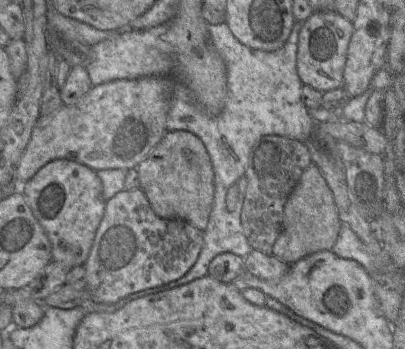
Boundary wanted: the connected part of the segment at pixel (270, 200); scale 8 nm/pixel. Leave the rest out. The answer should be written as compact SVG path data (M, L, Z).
M266 135L254 144L245 173L247 188L241 212L243 232L252 250L271 254L274 243L283 230L287 199L311 163L310 153L304 141Z

